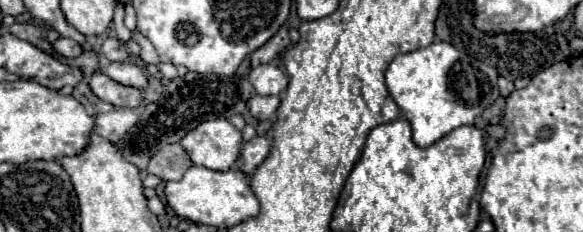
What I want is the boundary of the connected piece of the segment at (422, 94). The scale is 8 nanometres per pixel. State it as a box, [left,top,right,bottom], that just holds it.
[386,41,498,147]

